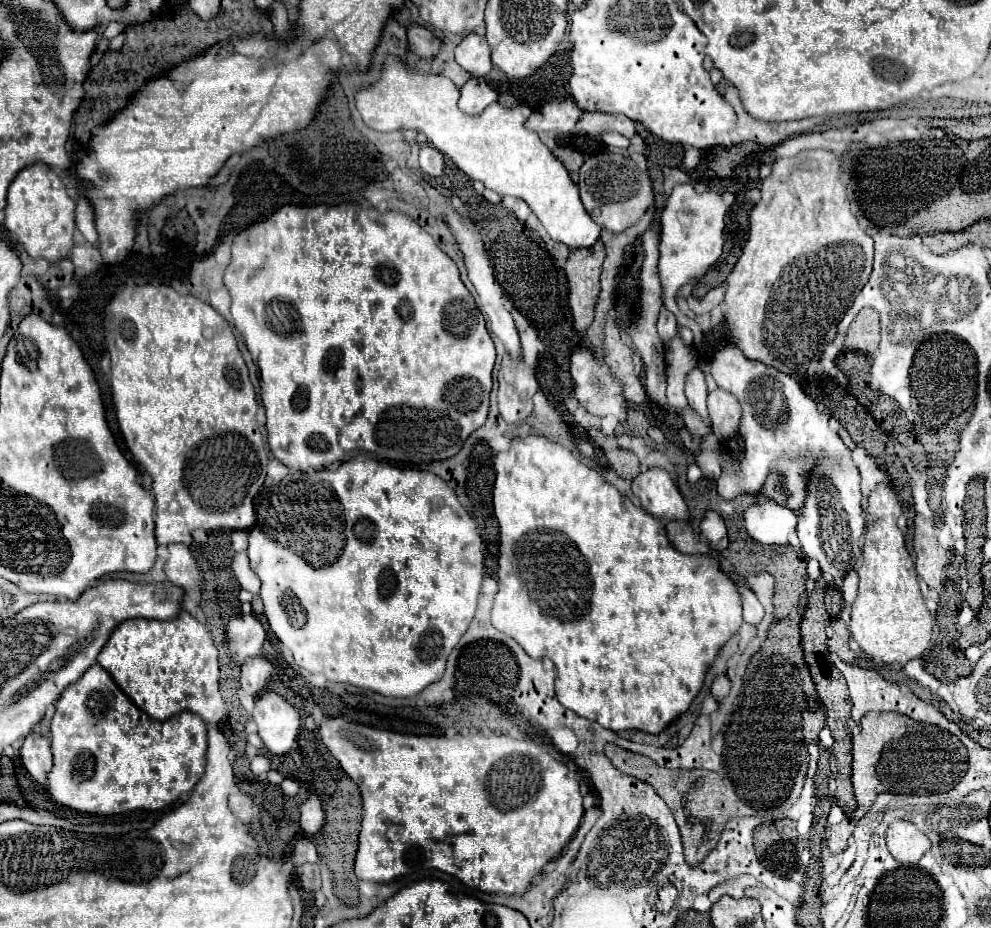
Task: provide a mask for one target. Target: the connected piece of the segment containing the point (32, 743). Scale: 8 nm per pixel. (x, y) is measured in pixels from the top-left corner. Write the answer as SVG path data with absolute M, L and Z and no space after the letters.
M39 733L27 735L23 741L23 747L21 747L21 761L27 769L27 773L37 783L47 783L47 773L53 767L49 739Z

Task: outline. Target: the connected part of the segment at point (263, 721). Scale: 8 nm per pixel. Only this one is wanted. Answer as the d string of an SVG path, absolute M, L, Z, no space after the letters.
M263 693L255 701L253 721L257 723L259 737L265 747L273 755L285 755L287 749L293 747L293 741L299 731L299 713L289 705L287 717L287 701L277 693Z

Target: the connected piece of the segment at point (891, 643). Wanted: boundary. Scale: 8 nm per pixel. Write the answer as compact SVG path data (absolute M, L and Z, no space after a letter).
M879 483L871 491L867 513L869 521L863 543L863 565L857 571L859 593L851 605L849 629L869 657L905 665L907 661L921 657L927 649L931 639L931 613L923 603L911 555L905 549L905 537L897 527L901 507L889 485Z

